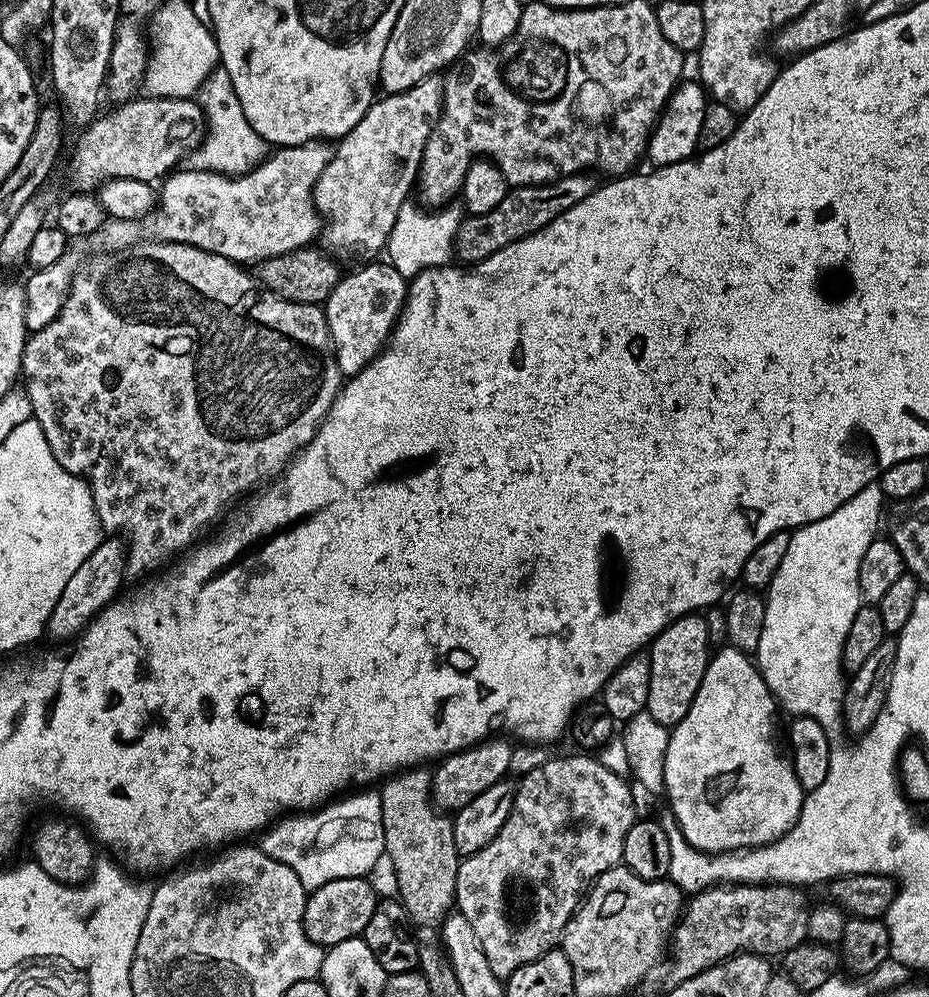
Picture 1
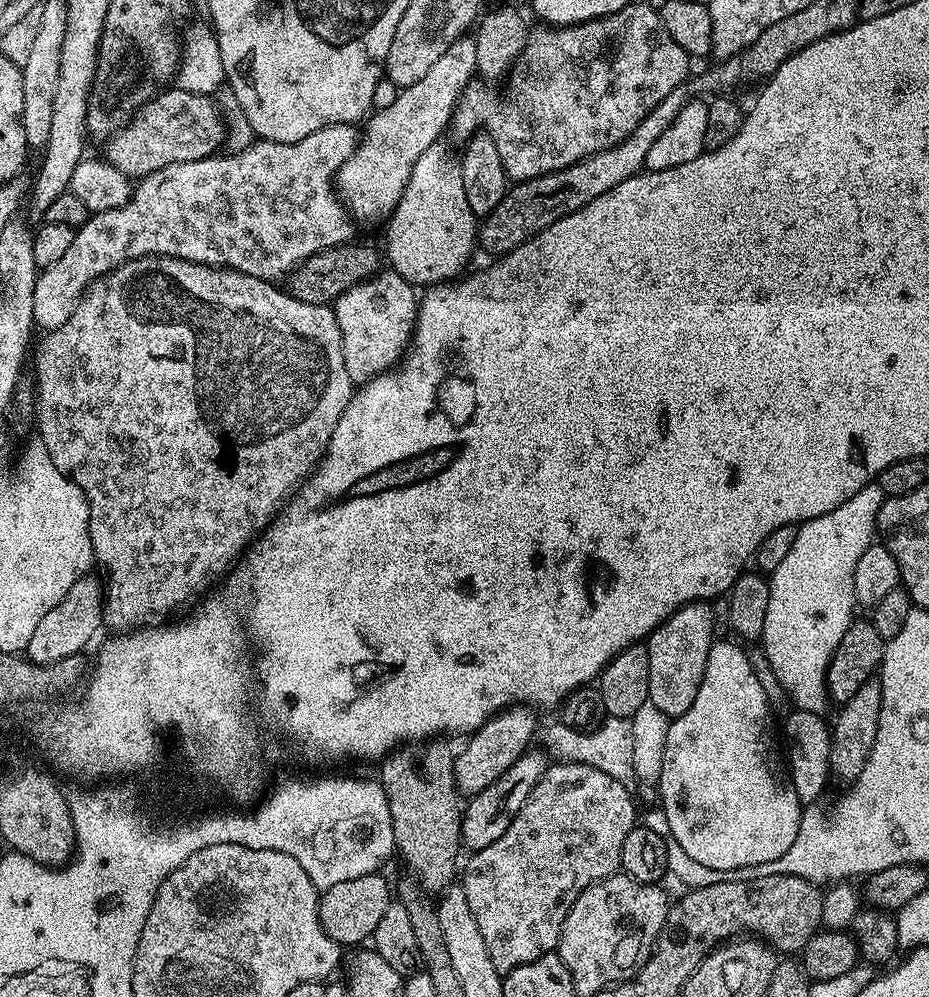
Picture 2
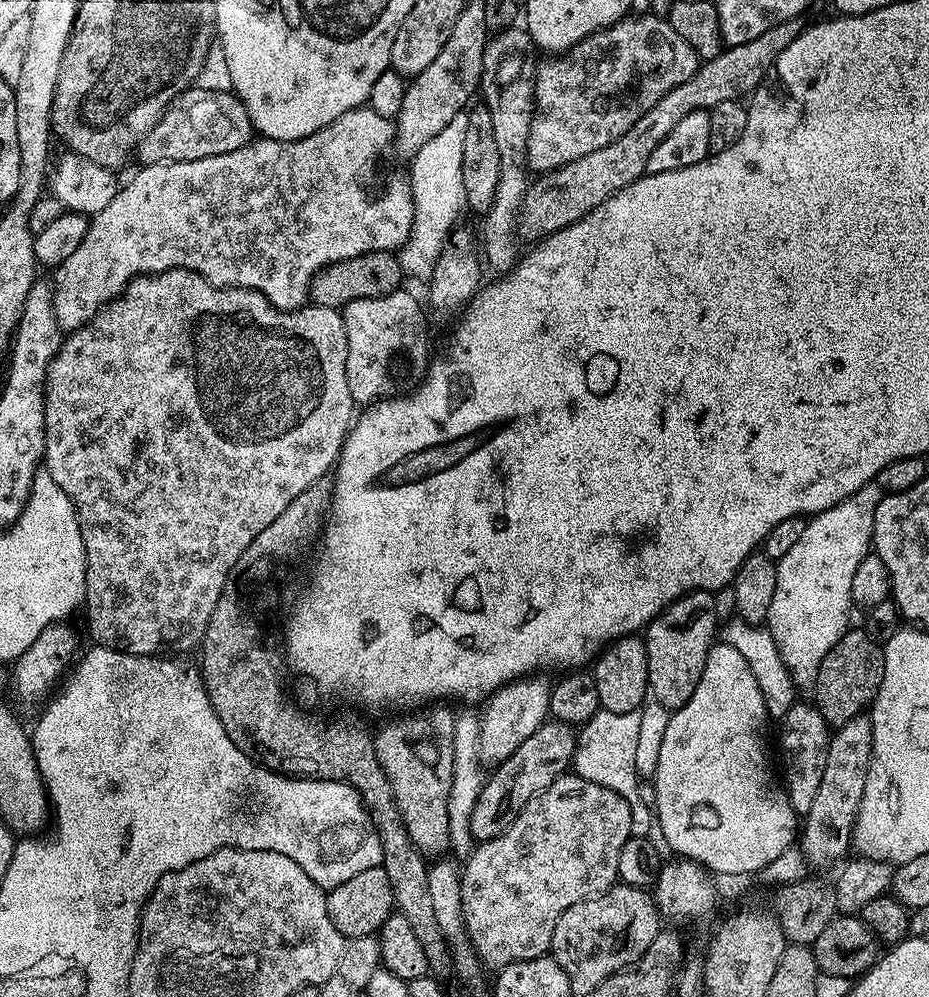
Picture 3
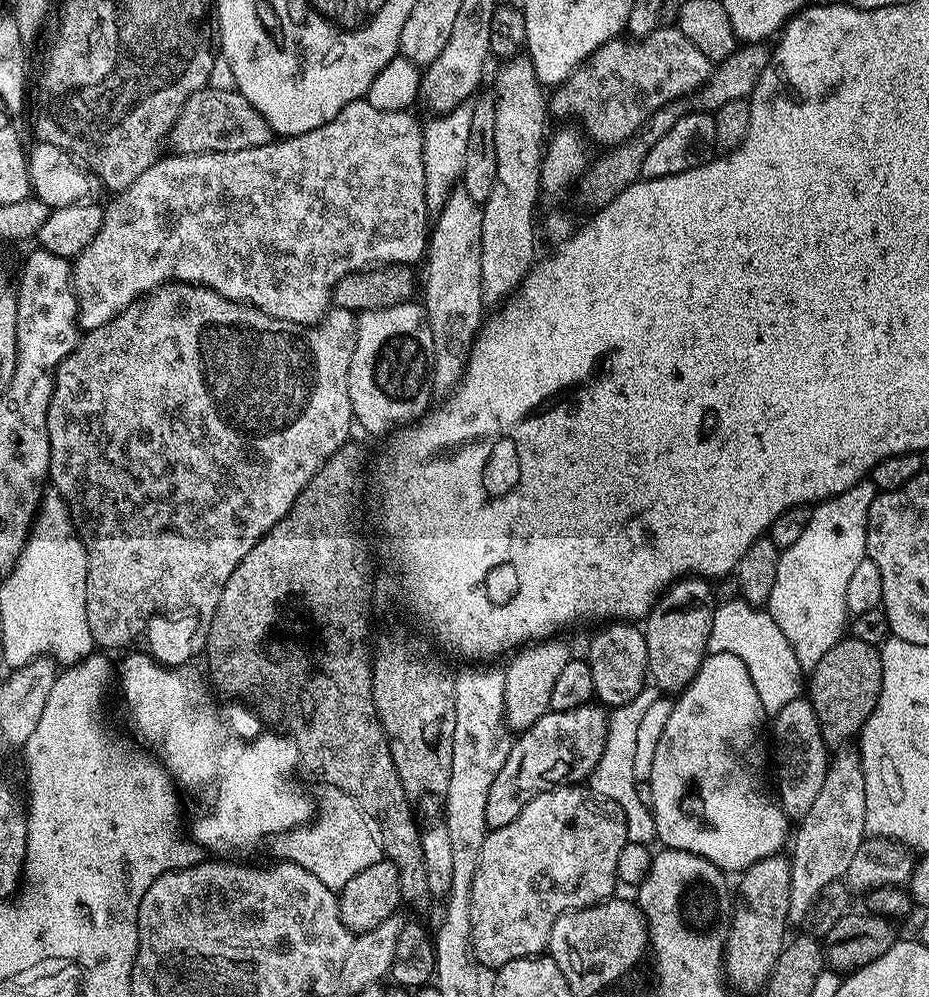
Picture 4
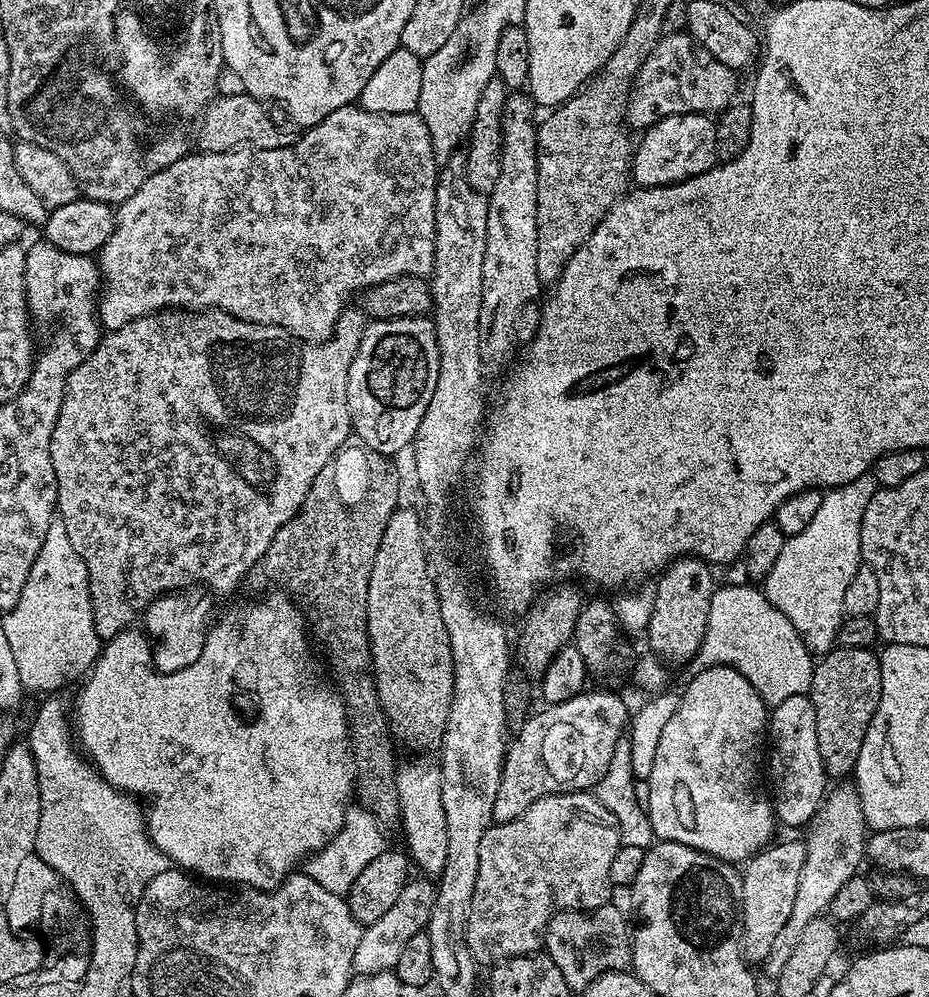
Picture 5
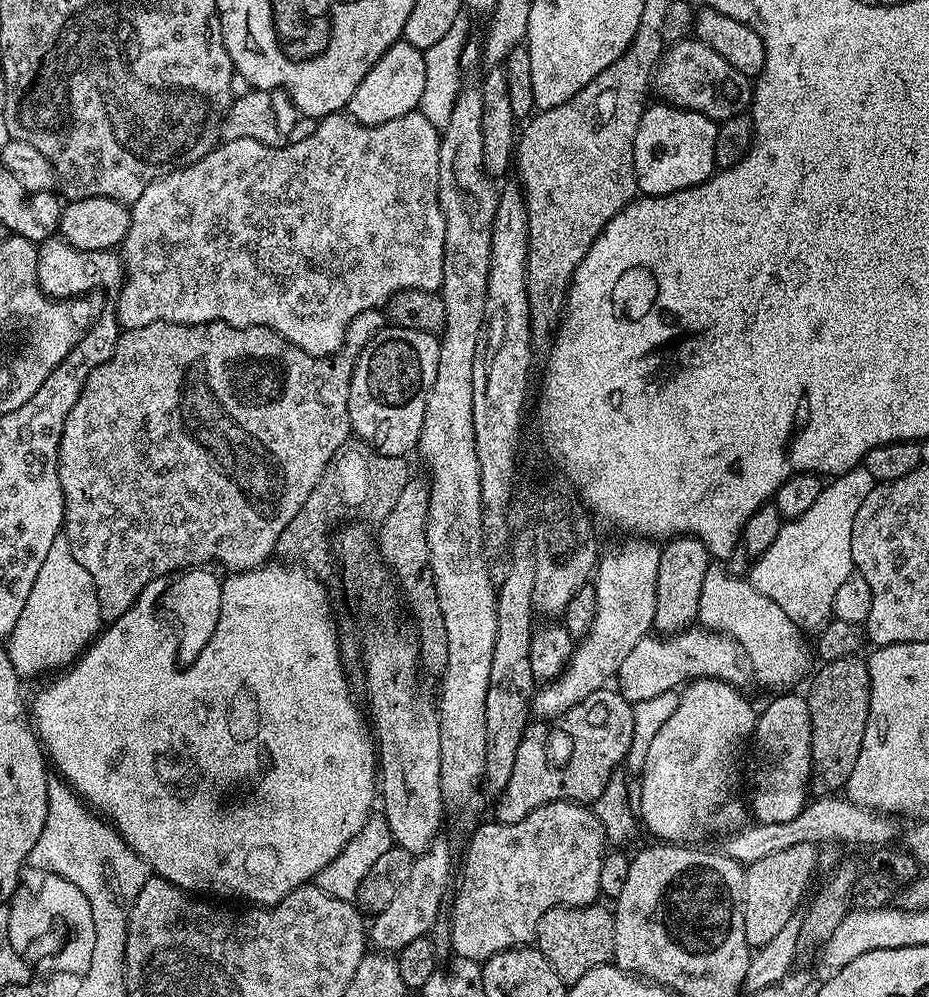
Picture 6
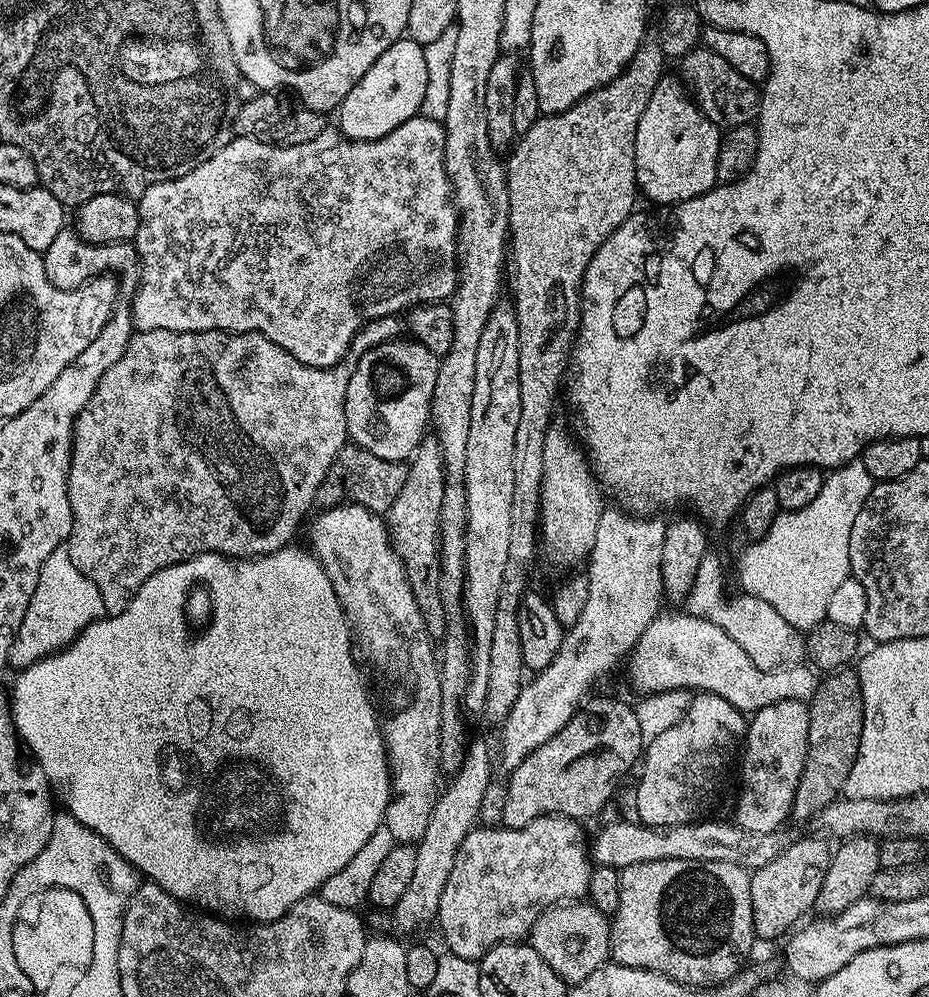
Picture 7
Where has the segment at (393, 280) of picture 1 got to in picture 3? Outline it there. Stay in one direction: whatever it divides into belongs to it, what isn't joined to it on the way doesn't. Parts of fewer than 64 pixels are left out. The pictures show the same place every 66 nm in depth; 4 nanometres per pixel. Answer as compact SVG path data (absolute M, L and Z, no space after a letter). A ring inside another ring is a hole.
M397 290L385 296L379 296L378 298L358 298L354 302L347 304L342 310L344 322L346 324L346 342L348 343L348 353L346 354L346 378L350 386L350 394L357 405L367 406L369 404L375 404L377 400L386 400L415 389L418 381L425 375L426 369L430 363L430 355L428 356L428 324L424 321L424 308L410 293L404 291L405 290Z

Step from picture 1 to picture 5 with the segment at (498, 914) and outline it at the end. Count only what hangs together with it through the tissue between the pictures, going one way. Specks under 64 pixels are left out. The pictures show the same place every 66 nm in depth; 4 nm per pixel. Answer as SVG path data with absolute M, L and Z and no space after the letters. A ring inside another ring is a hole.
M591 791L559 792L553 796L543 796L535 800L518 818L505 824L493 823L492 827L486 830L486 834L482 834L482 846L478 846L478 882L474 882L474 894L466 925L470 954L476 959L477 965L492 966L499 961L509 960L512 956L530 956L539 953L544 943L544 933L548 931L548 923L554 913L565 910L591 910L609 903L610 865L614 862L614 854L618 854L620 846L619 824L614 814Z

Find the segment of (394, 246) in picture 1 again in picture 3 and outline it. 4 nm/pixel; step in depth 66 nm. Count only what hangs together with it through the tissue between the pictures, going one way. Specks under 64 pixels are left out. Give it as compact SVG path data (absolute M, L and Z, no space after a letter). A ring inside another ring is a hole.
M459 113L448 126L420 147L410 161L408 181L411 186L412 224L411 234L398 252L400 268L405 275L426 282L431 279L441 250L447 243L462 212L467 209L462 181L463 139L466 138L465 113Z

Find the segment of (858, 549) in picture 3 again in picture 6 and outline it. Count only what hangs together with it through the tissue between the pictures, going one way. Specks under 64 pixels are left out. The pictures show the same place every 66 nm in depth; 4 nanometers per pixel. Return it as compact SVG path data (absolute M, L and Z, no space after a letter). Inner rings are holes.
M862 466L829 479L822 494L818 494L818 502L806 514L781 523L778 538L774 538L770 550L751 561L747 581L773 599L799 628L819 630L832 616L834 594L838 594L838 586L854 572L850 554L854 514L858 514L858 506L862 506L866 494L876 485L876 480L870 478L870 470Z

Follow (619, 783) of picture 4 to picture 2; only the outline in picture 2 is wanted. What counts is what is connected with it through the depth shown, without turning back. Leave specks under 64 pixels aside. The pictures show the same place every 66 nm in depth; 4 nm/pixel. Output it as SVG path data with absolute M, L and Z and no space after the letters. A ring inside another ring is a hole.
M605 717L603 723L592 732L580 732L563 722L557 722L545 731L541 731L543 749L547 755L557 763L584 764L594 766L609 774L616 781L627 788L633 789L637 785L634 774L634 734L631 720Z

